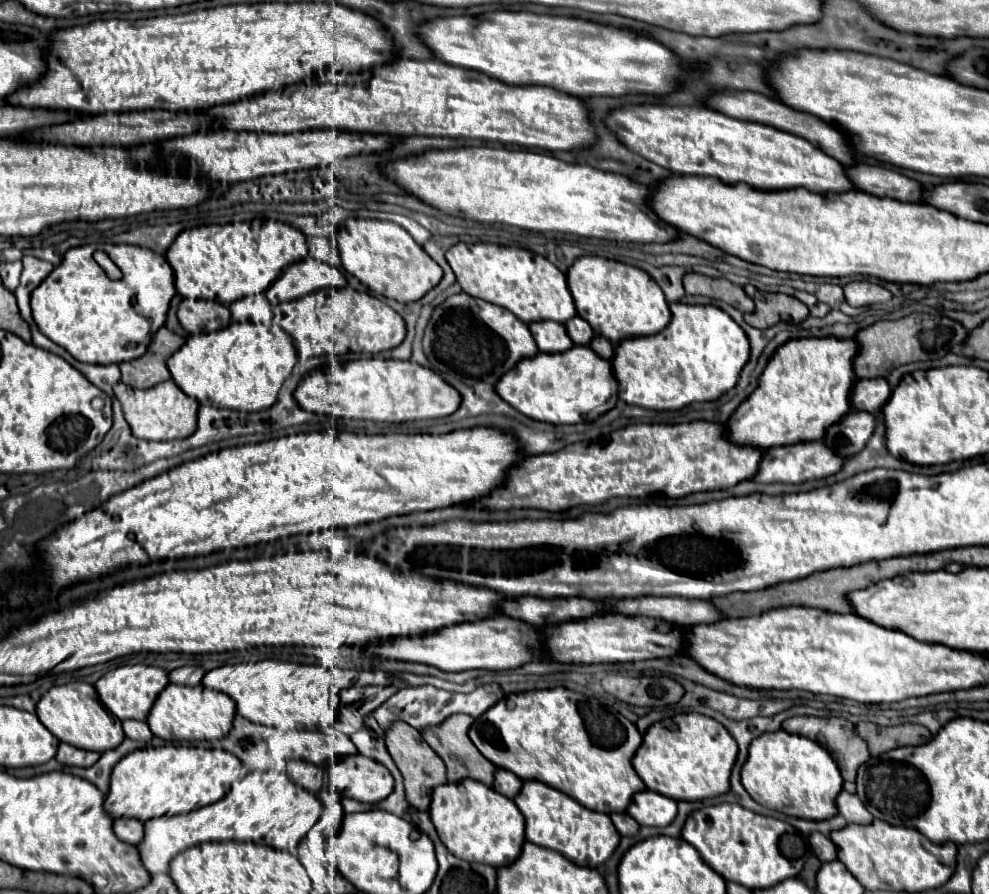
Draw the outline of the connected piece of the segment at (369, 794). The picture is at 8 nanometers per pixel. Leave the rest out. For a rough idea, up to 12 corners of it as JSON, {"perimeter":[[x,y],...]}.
{"perimeter":[[360,754],[328,768],[332,786],[358,802],[394,788],[388,768]]}

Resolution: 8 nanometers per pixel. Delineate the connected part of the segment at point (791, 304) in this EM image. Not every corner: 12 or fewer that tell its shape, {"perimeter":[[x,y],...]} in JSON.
{"perimeter":[[794,298],[756,300],[752,326],[800,322],[808,308]]}

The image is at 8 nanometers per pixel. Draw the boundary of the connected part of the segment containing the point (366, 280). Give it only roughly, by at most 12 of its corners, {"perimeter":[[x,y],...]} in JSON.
{"perimeter":[[348,218],[342,268],[396,302],[416,302],[442,268],[394,222]]}

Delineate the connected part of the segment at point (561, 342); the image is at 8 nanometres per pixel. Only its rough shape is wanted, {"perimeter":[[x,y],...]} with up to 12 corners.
{"perimeter":[[554,320],[532,322],[540,352],[574,346],[566,328]]}

